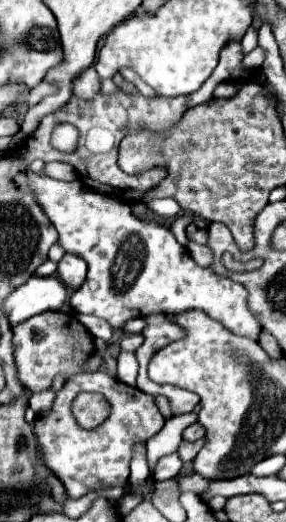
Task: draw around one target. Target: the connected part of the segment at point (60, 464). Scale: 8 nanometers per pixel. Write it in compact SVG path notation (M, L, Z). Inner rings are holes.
M102 371L96 373L78 373L66 379L64 387L54 399L50 413L38 415L34 421L34 433L38 437L44 463L56 473L64 483L68 497L80 499L90 491L102 491L108 487L126 487L130 475L130 461L134 447L146 443L164 427L166 419L158 411L154 397L142 393L136 387L130 387ZM78 393L102 393L110 403L108 419L96 429L82 429L72 415L72 401Z

